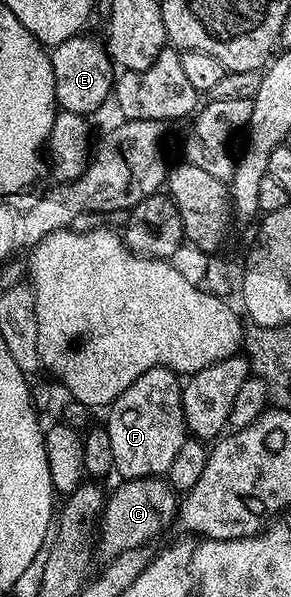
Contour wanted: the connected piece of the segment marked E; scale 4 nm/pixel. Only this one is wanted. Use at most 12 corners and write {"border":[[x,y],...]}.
{"border":[[102,39],[50,49],[55,103],[90,117],[113,92]]}

